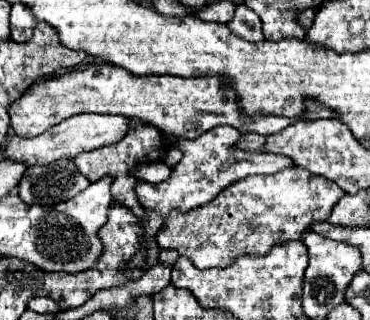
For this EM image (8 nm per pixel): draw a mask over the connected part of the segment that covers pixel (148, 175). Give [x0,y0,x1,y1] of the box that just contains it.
[136,163,170,183]

